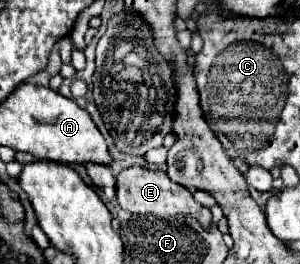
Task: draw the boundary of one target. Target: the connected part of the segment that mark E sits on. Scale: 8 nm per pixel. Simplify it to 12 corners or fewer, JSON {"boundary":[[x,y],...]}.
{"boundary":[[129,166],[117,176],[117,202],[131,214],[195,218],[209,208],[165,170]]}

